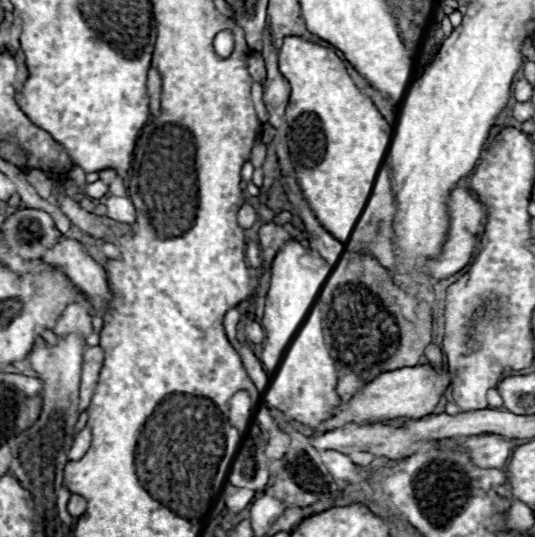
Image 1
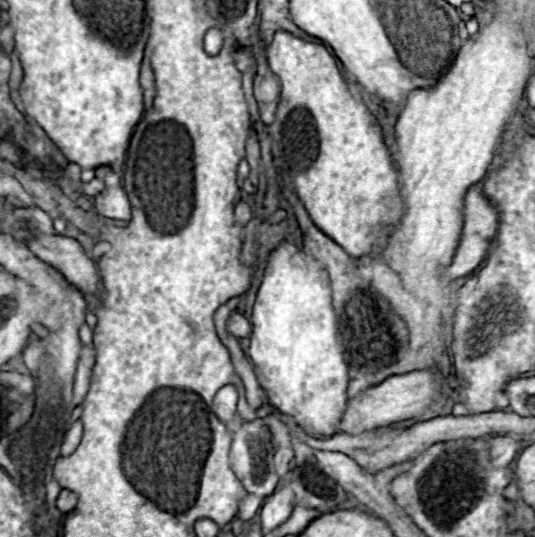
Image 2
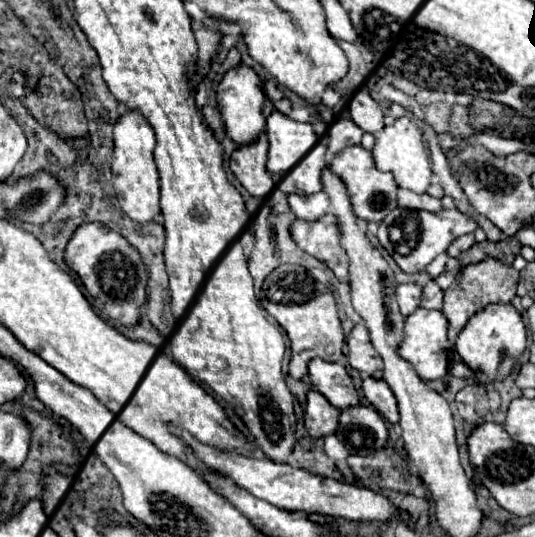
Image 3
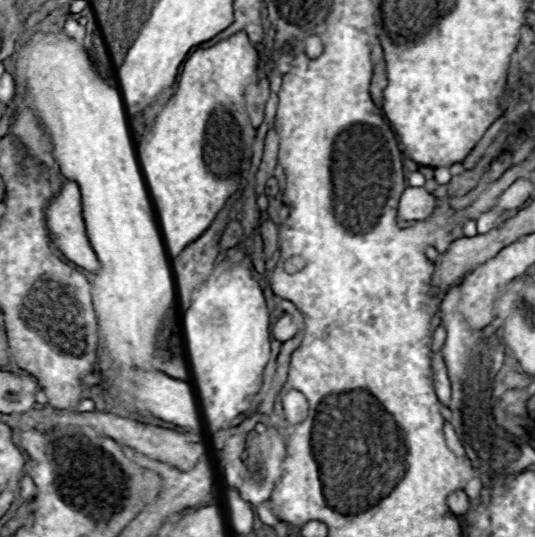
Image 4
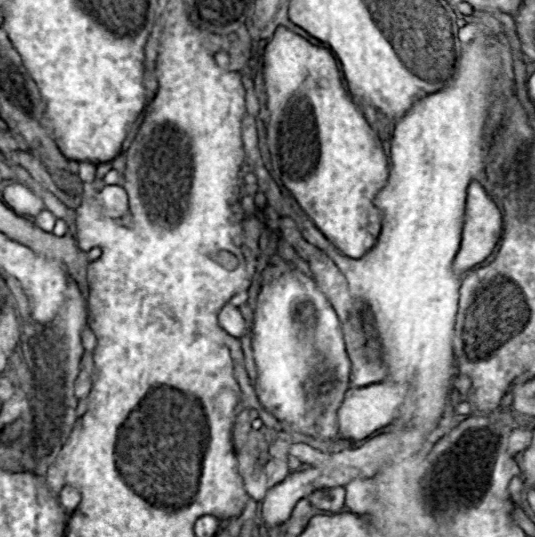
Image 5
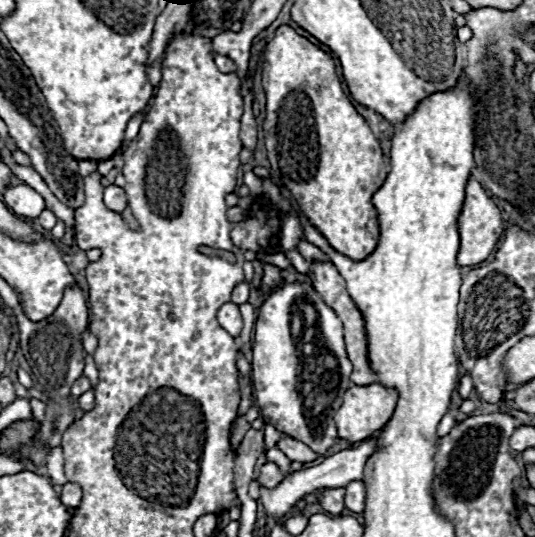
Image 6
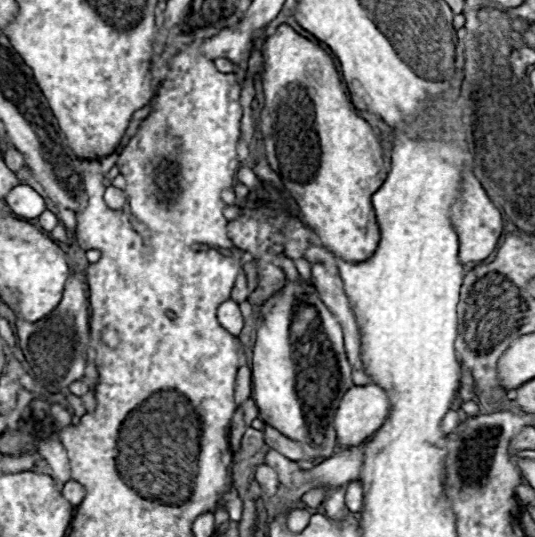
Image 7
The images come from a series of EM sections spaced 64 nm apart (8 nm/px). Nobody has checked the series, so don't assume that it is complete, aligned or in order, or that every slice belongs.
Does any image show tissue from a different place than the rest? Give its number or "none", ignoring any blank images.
3

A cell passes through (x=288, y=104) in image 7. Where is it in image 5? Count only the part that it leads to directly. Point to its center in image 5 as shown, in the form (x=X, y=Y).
(x=322, y=147)

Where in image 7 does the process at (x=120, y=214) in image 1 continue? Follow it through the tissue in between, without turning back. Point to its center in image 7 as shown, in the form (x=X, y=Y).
(x=115, y=198)

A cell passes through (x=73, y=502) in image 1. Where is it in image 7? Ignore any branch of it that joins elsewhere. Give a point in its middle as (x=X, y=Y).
(x=74, y=491)

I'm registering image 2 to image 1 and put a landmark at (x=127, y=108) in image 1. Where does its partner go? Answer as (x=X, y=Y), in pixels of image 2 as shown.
(x=121, y=106)

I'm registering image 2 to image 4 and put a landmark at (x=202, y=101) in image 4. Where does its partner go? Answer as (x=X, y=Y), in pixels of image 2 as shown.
(x=318, y=97)

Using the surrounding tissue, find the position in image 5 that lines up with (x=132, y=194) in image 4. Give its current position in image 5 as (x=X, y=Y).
(x=416, y=198)

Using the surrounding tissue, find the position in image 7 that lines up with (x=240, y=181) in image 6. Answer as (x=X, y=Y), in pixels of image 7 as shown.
(x=240, y=181)

